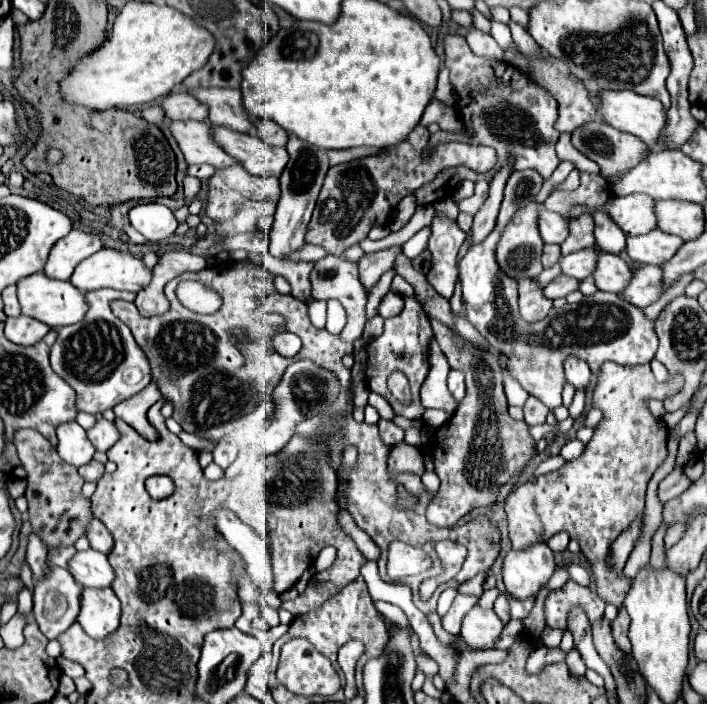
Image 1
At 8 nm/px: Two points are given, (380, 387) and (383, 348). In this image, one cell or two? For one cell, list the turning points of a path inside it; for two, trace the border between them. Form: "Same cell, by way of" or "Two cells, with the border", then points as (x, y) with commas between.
Same cell, by way of (381, 368)

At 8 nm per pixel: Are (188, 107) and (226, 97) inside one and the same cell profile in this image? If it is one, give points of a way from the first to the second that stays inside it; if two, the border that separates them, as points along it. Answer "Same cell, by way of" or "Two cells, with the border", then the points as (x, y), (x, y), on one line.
Two cells, with the border (186, 92), (188, 92), (188, 94), (191, 94), (194, 98), (196, 98), (196, 100), (203, 102), (208, 107), (209, 116), (207, 121)

